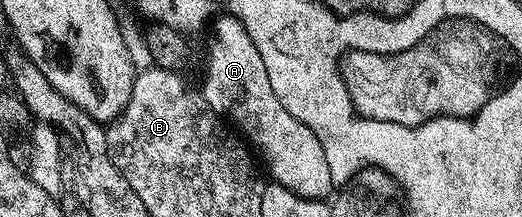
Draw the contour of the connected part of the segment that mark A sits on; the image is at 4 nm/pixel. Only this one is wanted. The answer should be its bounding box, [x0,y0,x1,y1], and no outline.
[202,16,334,201]

